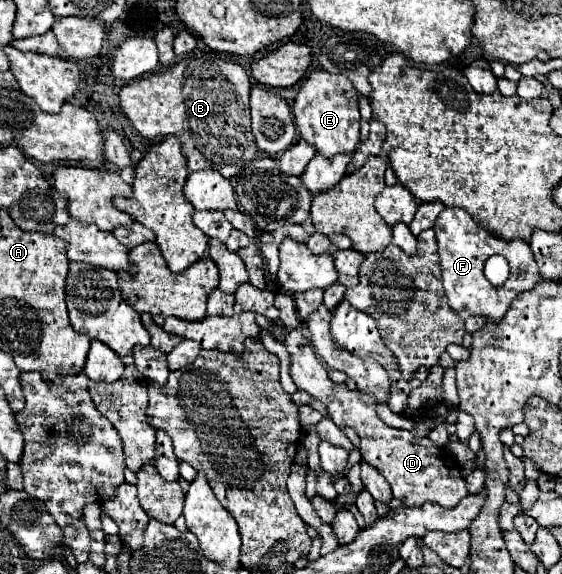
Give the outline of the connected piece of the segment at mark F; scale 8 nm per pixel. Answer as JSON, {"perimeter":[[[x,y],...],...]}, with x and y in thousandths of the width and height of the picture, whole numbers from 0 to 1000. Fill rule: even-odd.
{"perimeter":[[[790,362],[772,390],[779,443],[783,443],[783,467],[786,467],[786,498],[797,523],[797,533],[829,557],[833,551],[858,551],[872,561],[886,561],[897,554],[907,526],[932,505],[954,498],[964,481],[954,467],[954,453],[947,446],[943,429],[932,418],[897,422],[875,411],[868,401],[854,397],[833,369],[819,362]],[[890,443],[904,453],[907,484],[893,498],[879,498],[861,484],[861,456],[875,446]]]}

